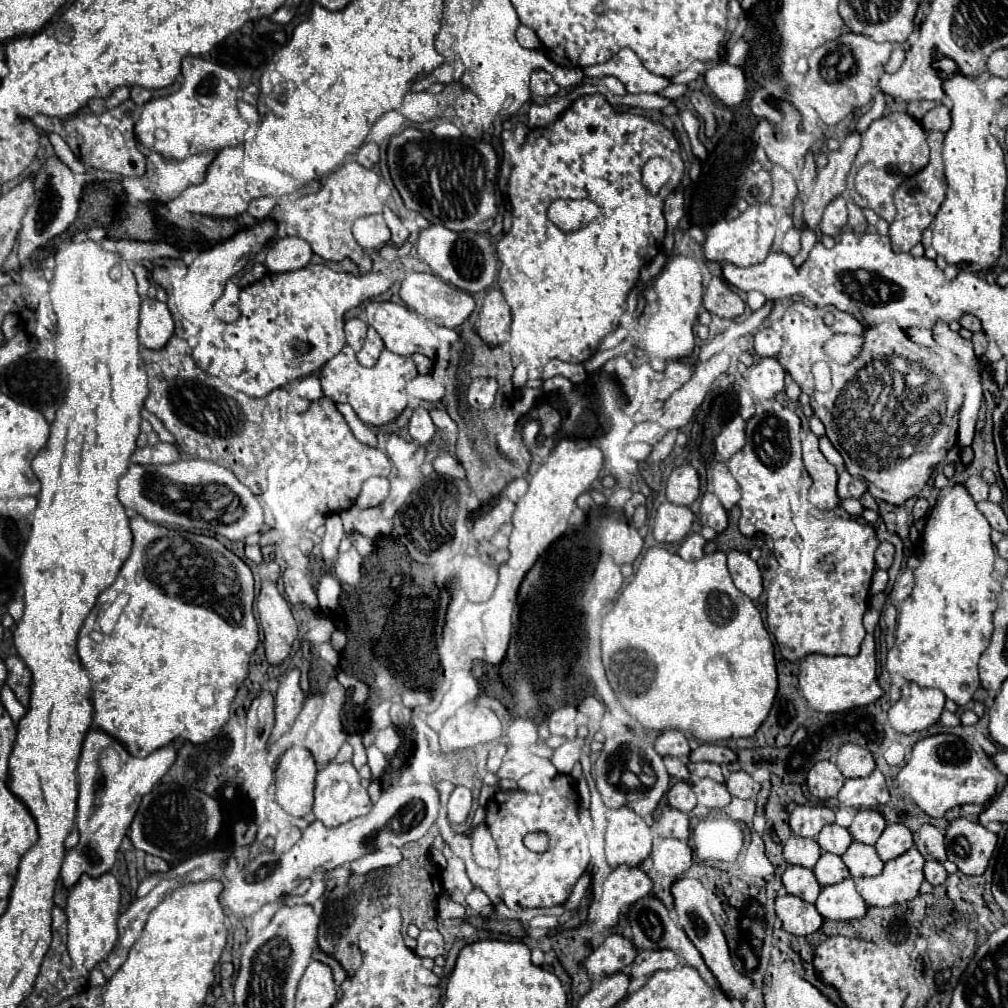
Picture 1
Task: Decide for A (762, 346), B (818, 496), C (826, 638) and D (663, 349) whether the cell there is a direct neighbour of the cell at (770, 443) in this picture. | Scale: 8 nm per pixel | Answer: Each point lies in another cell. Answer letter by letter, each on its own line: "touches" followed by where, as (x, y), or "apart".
A: apart
B: touches (801, 452)
C: touches (789, 572)
D: apart

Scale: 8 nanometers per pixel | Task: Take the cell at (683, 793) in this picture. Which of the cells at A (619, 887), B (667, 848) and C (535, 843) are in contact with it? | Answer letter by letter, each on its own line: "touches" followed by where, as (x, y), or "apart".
A: apart
B: apart
C: apart

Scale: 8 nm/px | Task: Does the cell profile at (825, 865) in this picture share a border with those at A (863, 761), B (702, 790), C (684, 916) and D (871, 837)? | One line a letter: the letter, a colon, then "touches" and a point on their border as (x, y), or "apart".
A: apart
B: apart
C: apart
D: apart

